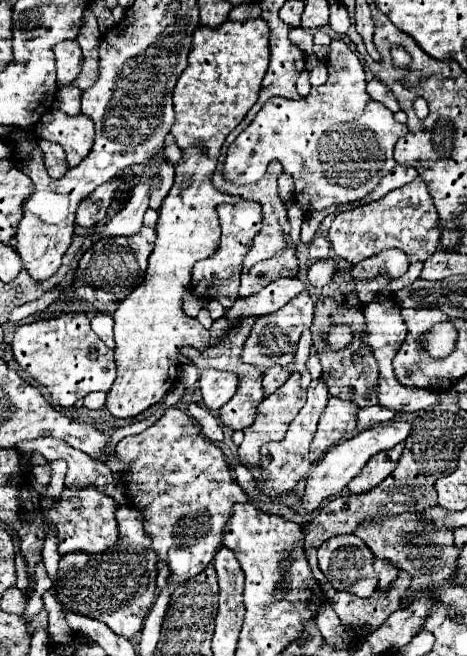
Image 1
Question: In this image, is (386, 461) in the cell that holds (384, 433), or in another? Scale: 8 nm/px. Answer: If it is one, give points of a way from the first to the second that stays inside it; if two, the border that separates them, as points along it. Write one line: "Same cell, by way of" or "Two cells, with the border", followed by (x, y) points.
Two cells, with the border (348, 487), (351, 480), (354, 480), (355, 476), (362, 472), (367, 462), (376, 453), (390, 450), (397, 446), (397, 444), (404, 443)

